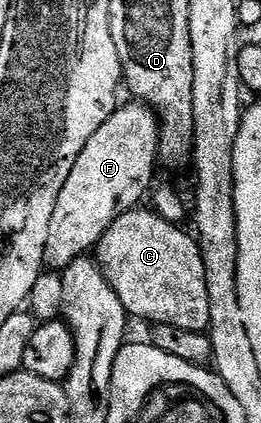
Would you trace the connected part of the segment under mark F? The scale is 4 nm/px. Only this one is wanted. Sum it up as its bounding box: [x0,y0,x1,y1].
[44,101,158,269]

